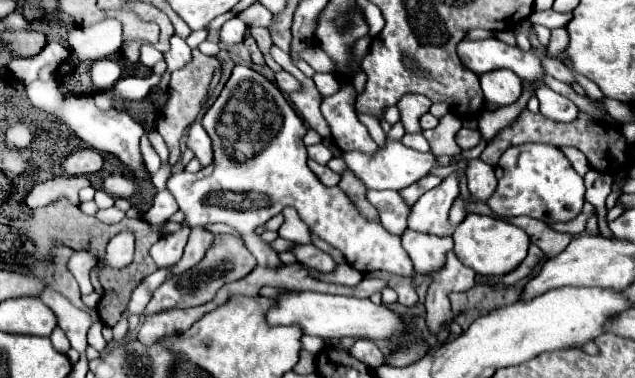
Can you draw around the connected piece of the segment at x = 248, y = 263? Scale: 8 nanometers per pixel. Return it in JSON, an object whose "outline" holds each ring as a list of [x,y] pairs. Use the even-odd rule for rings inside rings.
{"outline":[[[215,233],[215,239],[211,243],[211,247],[207,249],[207,255],[189,271],[185,271],[183,275],[173,275],[167,281],[163,281],[157,291],[153,293],[149,305],[145,307],[145,315],[155,315],[161,313],[165,309],[187,309],[187,307],[197,307],[203,305],[207,301],[211,301],[215,297],[215,293],[221,289],[219,283],[229,283],[229,281],[237,281],[243,279],[249,271],[253,271],[253,267],[257,265],[255,257],[249,253],[249,249],[245,247],[243,239],[237,235],[225,235],[225,233]]]}

